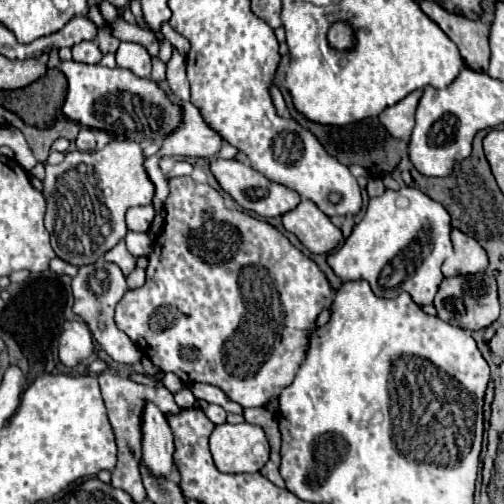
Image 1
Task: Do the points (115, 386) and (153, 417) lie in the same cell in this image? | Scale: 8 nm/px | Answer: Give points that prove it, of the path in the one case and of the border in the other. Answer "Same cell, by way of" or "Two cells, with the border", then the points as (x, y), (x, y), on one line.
Two cells, with the border (142, 461), (143, 408), (146, 408), (148, 403), (153, 403), (167, 416)

